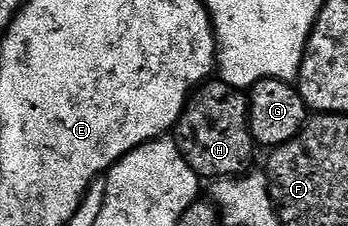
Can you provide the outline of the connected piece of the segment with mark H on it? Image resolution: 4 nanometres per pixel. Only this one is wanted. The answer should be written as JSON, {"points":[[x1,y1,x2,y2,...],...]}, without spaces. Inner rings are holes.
{"points":[[212,78,199,85,187,100,185,110,175,123,173,137,185,162,204,181,242,176,252,167,257,145,249,130,248,93]]}

